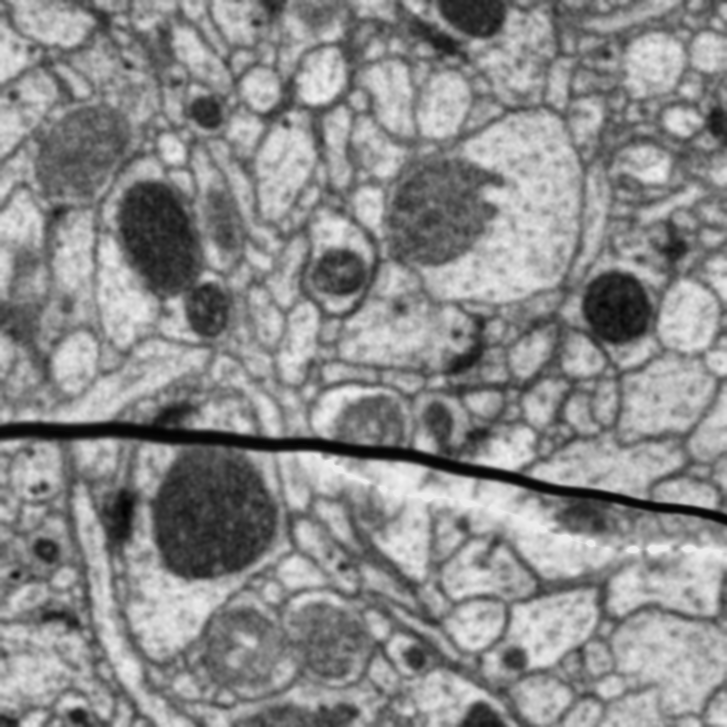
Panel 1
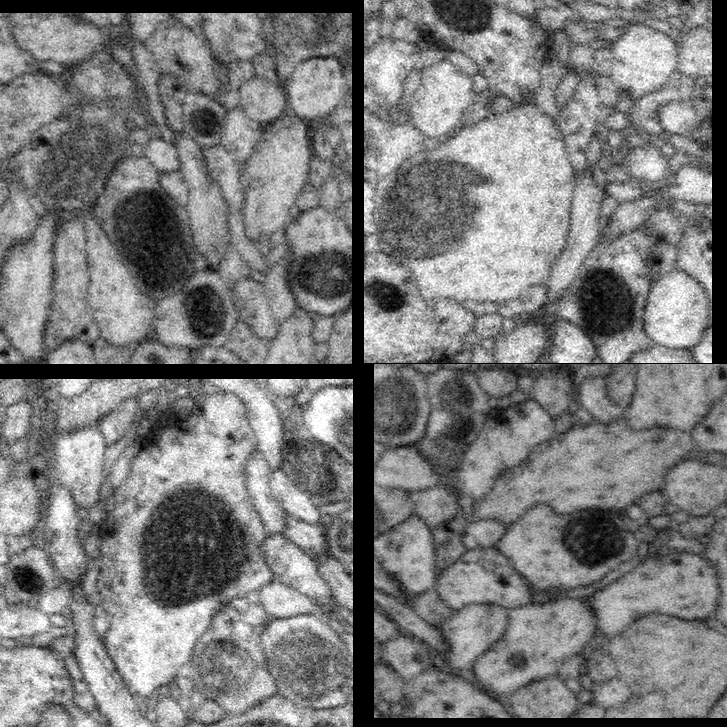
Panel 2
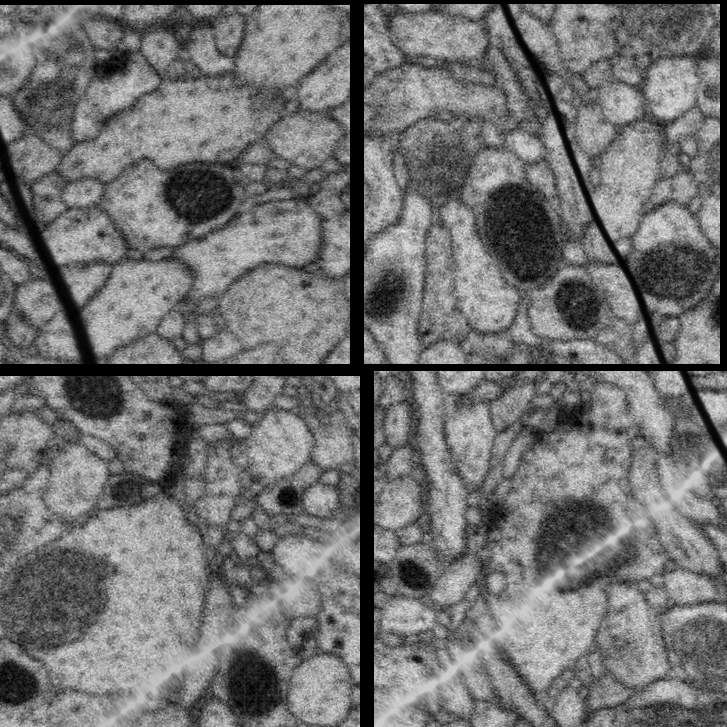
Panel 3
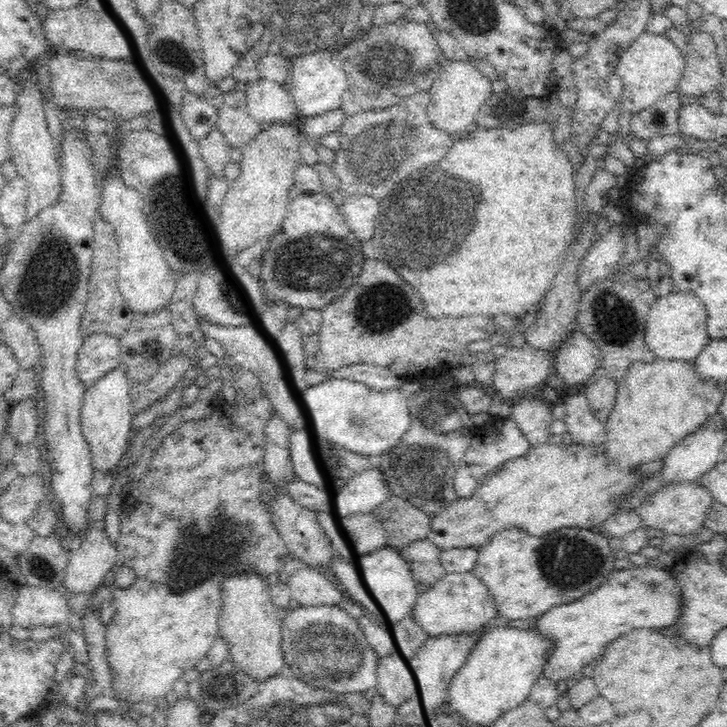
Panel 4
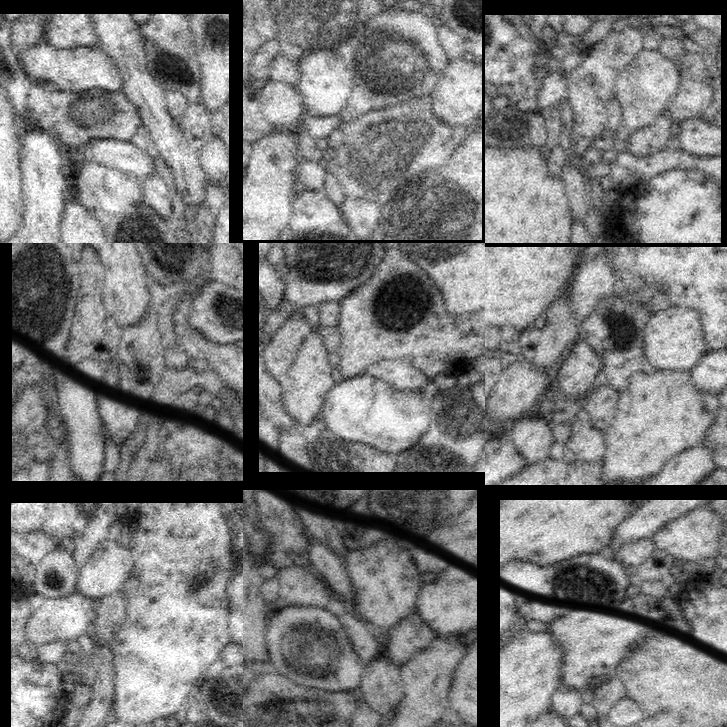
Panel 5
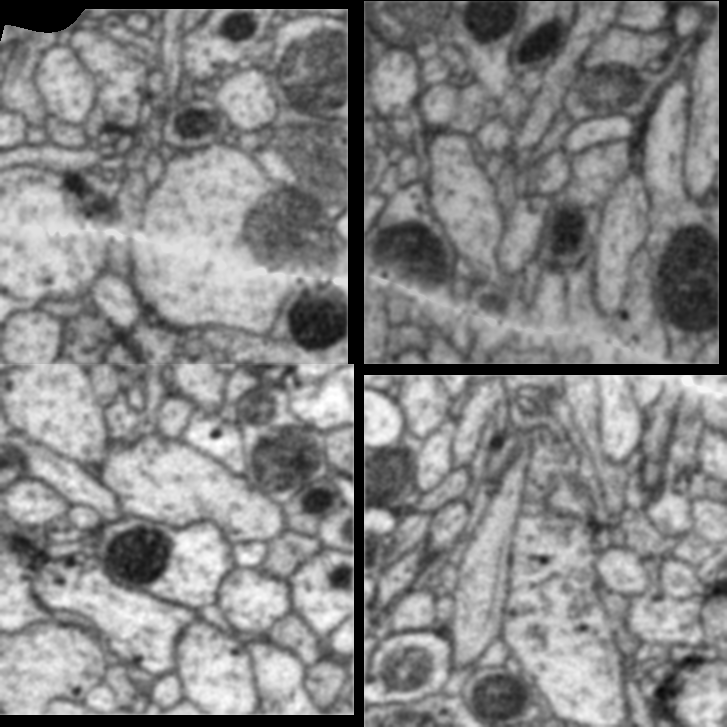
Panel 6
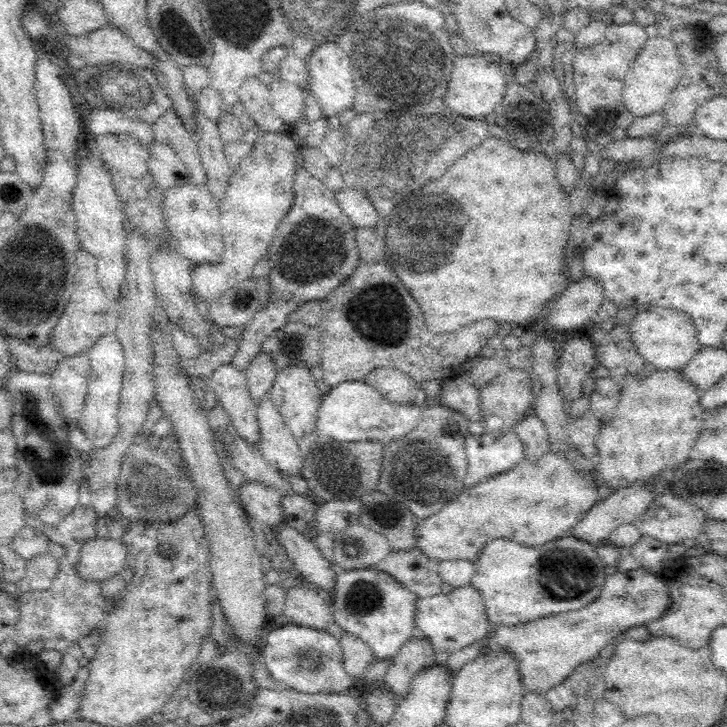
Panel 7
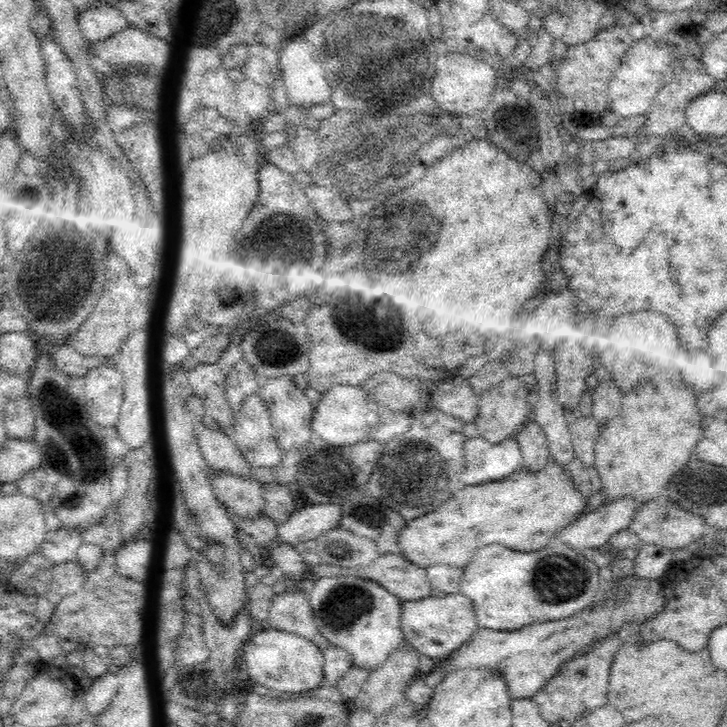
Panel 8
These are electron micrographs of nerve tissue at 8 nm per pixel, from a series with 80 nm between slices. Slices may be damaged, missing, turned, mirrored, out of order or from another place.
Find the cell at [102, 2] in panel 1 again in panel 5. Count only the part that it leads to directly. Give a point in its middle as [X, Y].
[70, 27]

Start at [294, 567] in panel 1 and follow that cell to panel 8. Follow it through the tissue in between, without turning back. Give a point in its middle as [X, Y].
[290, 612]

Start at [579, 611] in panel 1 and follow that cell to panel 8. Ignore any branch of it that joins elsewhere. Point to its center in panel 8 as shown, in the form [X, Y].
[470, 708]

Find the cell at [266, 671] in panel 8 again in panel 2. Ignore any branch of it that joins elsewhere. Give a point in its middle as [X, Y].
[311, 668]

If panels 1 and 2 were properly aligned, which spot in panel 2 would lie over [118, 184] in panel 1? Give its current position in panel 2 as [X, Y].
[113, 192]

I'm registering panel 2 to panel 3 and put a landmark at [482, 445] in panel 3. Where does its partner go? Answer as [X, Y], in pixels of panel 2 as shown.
[95, 452]

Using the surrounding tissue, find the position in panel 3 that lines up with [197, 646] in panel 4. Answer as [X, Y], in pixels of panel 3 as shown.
[579, 647]

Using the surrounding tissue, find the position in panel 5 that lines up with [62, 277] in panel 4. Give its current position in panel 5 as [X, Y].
[49, 296]

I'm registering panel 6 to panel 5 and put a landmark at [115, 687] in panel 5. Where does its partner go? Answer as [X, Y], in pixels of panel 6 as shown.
[615, 685]

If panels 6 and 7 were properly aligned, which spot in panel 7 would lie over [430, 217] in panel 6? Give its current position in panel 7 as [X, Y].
[296, 214]

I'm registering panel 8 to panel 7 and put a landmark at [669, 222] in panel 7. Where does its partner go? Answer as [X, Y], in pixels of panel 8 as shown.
[656, 220]

